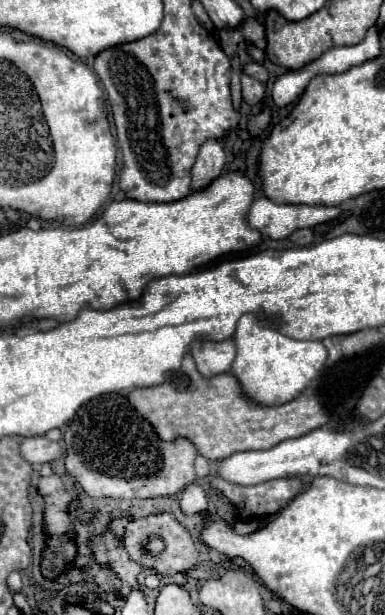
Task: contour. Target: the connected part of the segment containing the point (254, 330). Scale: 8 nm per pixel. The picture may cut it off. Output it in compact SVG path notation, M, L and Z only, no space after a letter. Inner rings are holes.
M254 313L242 315L234 335L236 343L236 359L232 363L234 375L240 379L240 385L256 403L280 405L298 397L306 385L318 377L324 361L328 359L328 351L322 341L296 341L284 333L280 333L272 319L260 317Z

